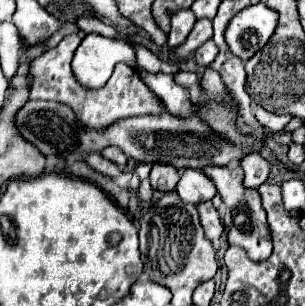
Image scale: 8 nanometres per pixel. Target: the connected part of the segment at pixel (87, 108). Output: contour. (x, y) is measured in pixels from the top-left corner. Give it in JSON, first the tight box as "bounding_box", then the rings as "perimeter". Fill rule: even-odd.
{"bounding_box":[30,34,164,130],"perimeter":[[[68,34],[56,48],[50,48],[42,56],[38,56],[32,66],[32,88],[30,88],[30,100],[54,100],[60,104],[66,104],[74,110],[76,118],[96,130],[104,130],[106,126],[114,124],[116,120],[128,118],[128,116],[142,116],[142,114],[160,114],[164,110],[164,104],[150,92],[150,88],[140,80],[138,72],[128,64],[118,64],[114,68],[114,74],[102,88],[84,88],[78,84],[70,62],[74,56],[74,50],[78,48],[80,36]]]}

